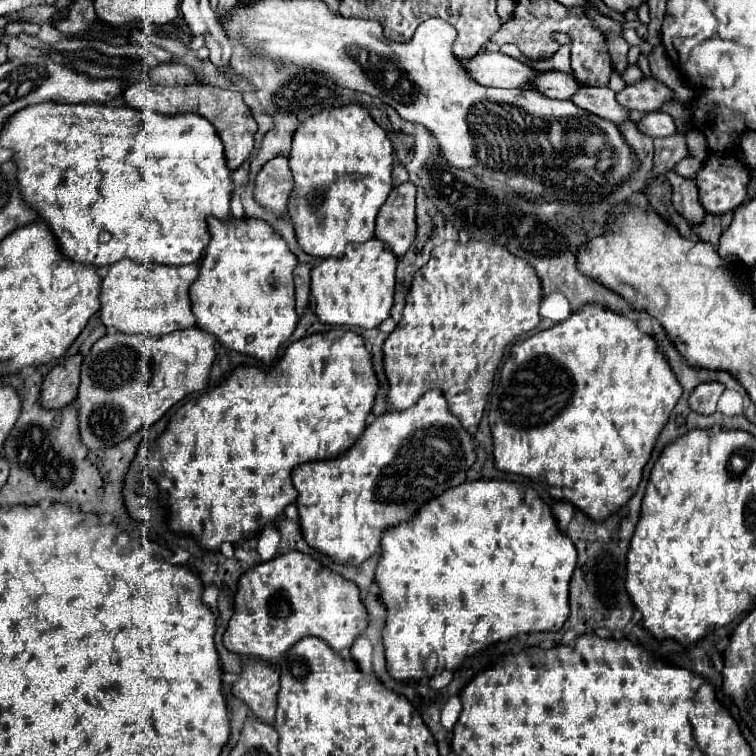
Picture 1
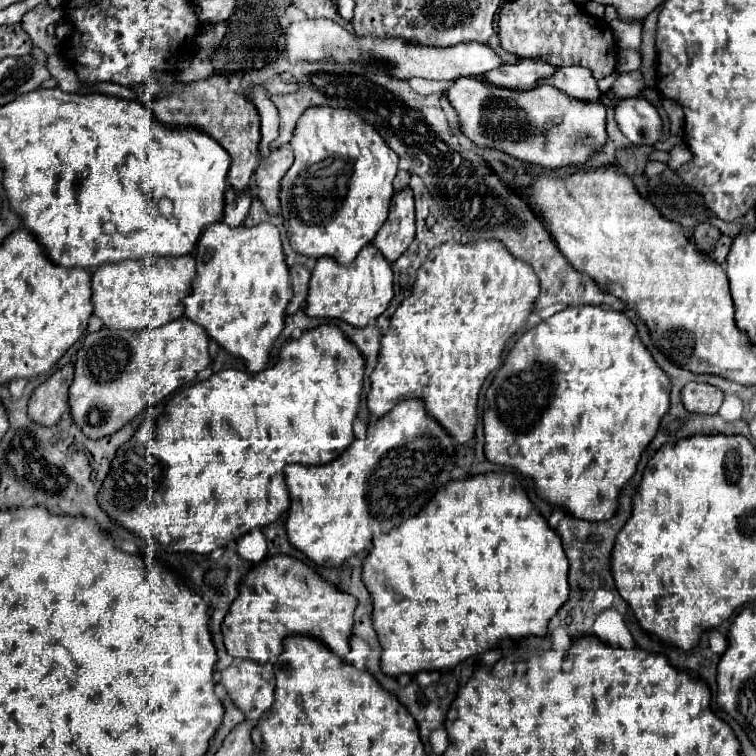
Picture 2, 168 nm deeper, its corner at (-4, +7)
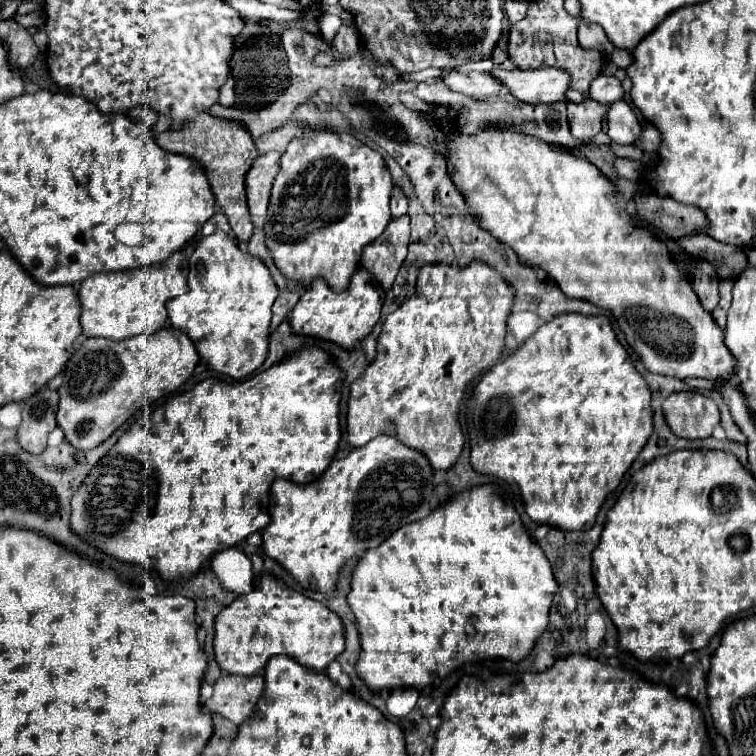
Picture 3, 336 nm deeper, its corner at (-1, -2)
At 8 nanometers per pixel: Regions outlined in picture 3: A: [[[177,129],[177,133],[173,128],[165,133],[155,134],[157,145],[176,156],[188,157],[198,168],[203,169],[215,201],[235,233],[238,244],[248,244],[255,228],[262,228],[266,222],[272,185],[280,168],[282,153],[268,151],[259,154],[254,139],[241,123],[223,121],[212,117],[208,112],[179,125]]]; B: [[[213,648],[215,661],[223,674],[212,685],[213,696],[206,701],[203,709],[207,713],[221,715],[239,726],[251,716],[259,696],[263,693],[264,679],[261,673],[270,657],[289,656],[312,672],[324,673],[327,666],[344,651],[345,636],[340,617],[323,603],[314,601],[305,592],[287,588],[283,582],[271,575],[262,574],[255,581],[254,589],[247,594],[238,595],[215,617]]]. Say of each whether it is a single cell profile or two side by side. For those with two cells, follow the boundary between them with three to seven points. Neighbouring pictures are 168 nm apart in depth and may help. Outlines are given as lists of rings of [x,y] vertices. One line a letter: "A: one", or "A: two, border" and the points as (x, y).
A: two, border (259, 154), (251, 162), (244, 177), (246, 206), (249, 218), (255, 227)
B: two, border (223, 673), (226, 671), (231, 674), (245, 676), (260, 675)

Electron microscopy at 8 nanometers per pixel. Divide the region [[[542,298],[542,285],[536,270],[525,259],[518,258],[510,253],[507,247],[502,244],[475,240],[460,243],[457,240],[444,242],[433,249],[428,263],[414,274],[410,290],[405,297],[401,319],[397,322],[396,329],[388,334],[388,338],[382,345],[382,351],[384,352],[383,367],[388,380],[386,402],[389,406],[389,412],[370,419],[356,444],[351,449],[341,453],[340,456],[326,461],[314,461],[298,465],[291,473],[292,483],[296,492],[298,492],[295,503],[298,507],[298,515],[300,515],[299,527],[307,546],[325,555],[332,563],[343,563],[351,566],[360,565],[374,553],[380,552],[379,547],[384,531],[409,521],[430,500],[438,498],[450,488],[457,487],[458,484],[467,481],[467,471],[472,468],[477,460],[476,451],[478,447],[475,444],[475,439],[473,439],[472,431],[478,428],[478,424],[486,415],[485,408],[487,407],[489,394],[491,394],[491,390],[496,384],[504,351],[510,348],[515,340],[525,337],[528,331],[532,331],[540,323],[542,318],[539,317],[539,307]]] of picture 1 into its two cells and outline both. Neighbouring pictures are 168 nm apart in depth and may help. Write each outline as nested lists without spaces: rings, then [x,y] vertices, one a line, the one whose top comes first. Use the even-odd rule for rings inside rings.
[[[457,240],[434,248],[428,263],[414,274],[401,319],[382,345],[389,410],[405,410],[417,403],[426,391],[439,389],[450,413],[460,420],[462,427],[469,431],[477,429],[486,415],[485,408],[496,384],[504,351],[540,323],[542,298],[542,285],[536,270],[502,244],[475,240],[460,243]]]
[[[430,389],[417,403],[405,410],[389,410],[368,421],[356,444],[334,459],[298,465],[291,473],[298,497],[299,527],[302,538],[312,550],[319,551],[332,563],[357,566],[380,552],[384,531],[414,517],[426,503],[465,483],[468,469],[477,460],[478,447],[472,431],[465,430],[460,420],[450,413],[446,398],[439,389]]]

